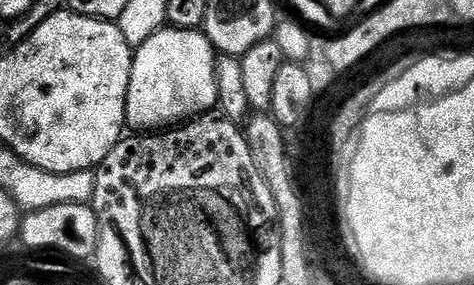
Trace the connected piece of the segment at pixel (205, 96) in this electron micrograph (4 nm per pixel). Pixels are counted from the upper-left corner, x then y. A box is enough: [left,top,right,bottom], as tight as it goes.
[124,26,217,133]

